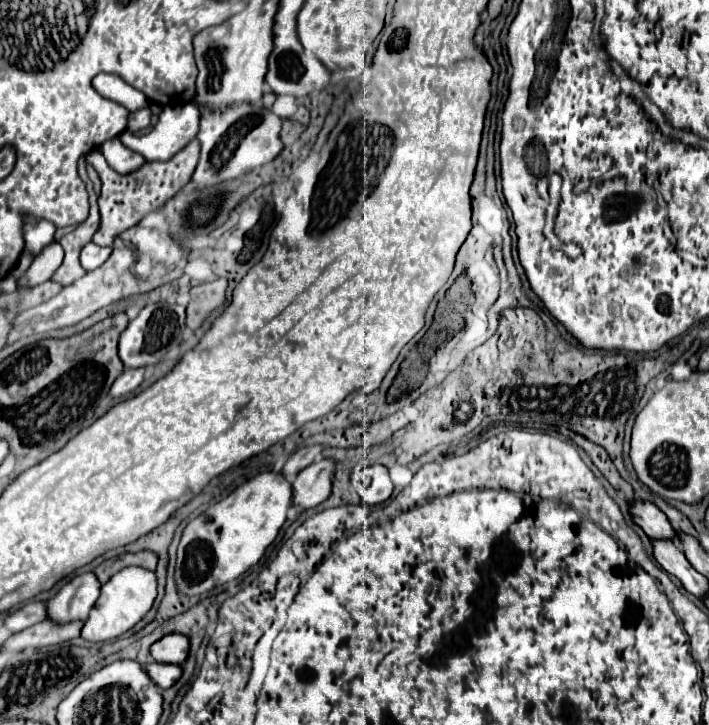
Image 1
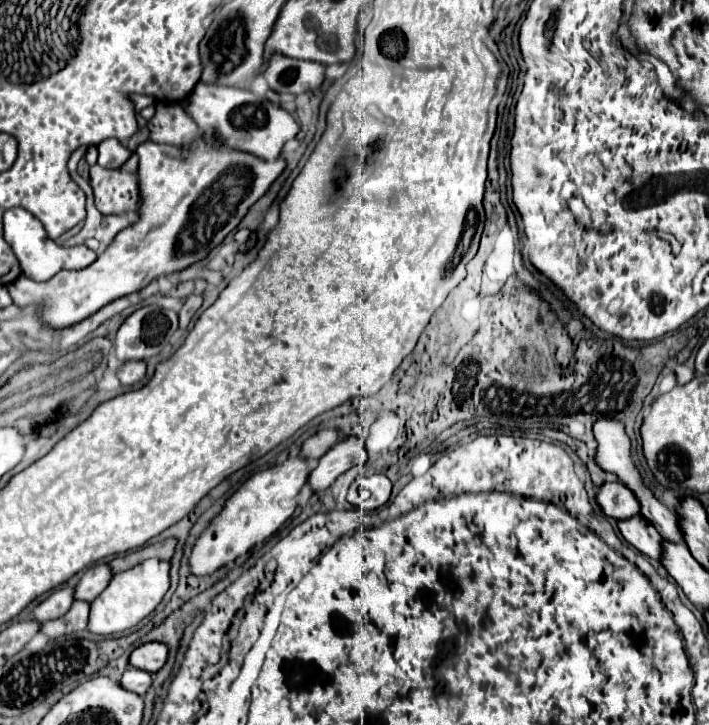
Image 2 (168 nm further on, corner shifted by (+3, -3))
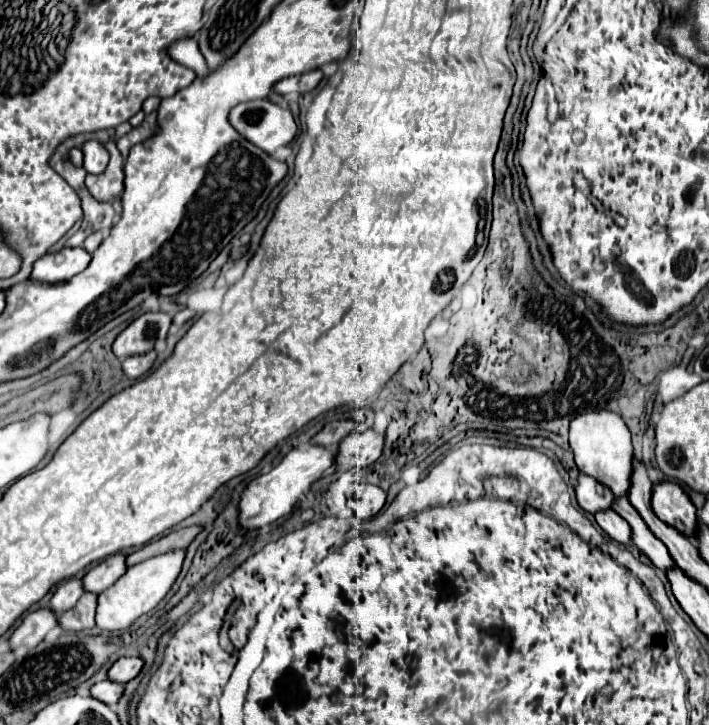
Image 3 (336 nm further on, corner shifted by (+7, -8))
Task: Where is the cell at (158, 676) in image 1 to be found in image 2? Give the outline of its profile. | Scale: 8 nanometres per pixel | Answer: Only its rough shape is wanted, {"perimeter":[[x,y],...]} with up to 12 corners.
{"perimeter":[[127,669],[119,685],[131,693],[145,695],[151,675]]}

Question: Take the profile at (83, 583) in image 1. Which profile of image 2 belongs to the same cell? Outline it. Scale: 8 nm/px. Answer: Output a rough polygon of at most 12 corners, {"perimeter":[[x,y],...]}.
{"perimeter":[[107,563],[87,569],[75,587],[75,599],[91,603],[109,585]]}

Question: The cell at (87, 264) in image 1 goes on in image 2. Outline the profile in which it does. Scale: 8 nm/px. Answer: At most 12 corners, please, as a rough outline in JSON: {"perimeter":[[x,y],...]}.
{"perimeter":[[25,209],[5,213],[5,241],[23,275],[49,281],[97,253],[57,245]]}

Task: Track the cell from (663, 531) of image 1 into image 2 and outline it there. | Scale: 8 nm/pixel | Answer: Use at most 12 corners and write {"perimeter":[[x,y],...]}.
{"perimeter":[[617,481],[599,487],[597,503],[613,519],[639,513],[639,501]]}

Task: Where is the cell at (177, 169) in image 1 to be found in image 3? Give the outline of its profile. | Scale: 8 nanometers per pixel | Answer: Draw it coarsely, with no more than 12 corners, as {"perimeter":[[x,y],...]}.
{"perimeter":[[115,140],[105,148],[107,170],[87,174],[85,186],[99,202],[121,198],[123,158]]}

